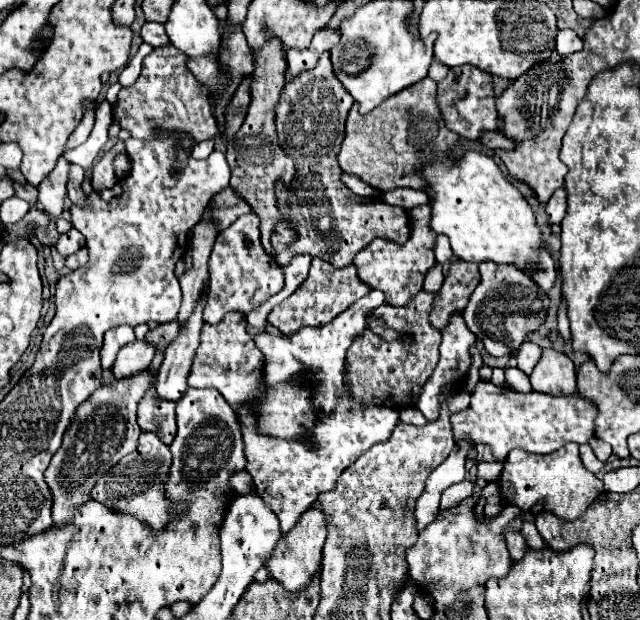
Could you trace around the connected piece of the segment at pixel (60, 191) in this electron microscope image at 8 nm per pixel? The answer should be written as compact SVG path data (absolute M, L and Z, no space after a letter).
M60 157L54 171L38 185L38 203L46 213L58 213L58 209L64 209L66 199L66 173L70 163Z

